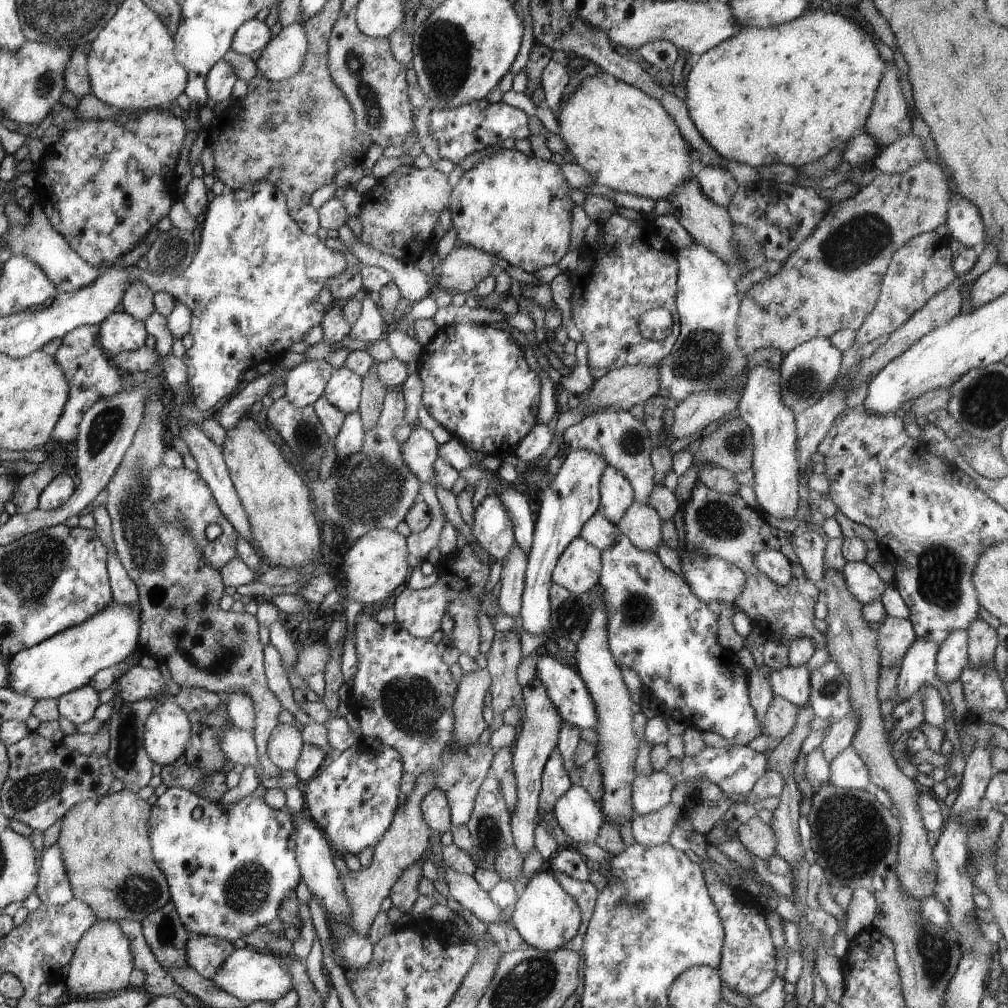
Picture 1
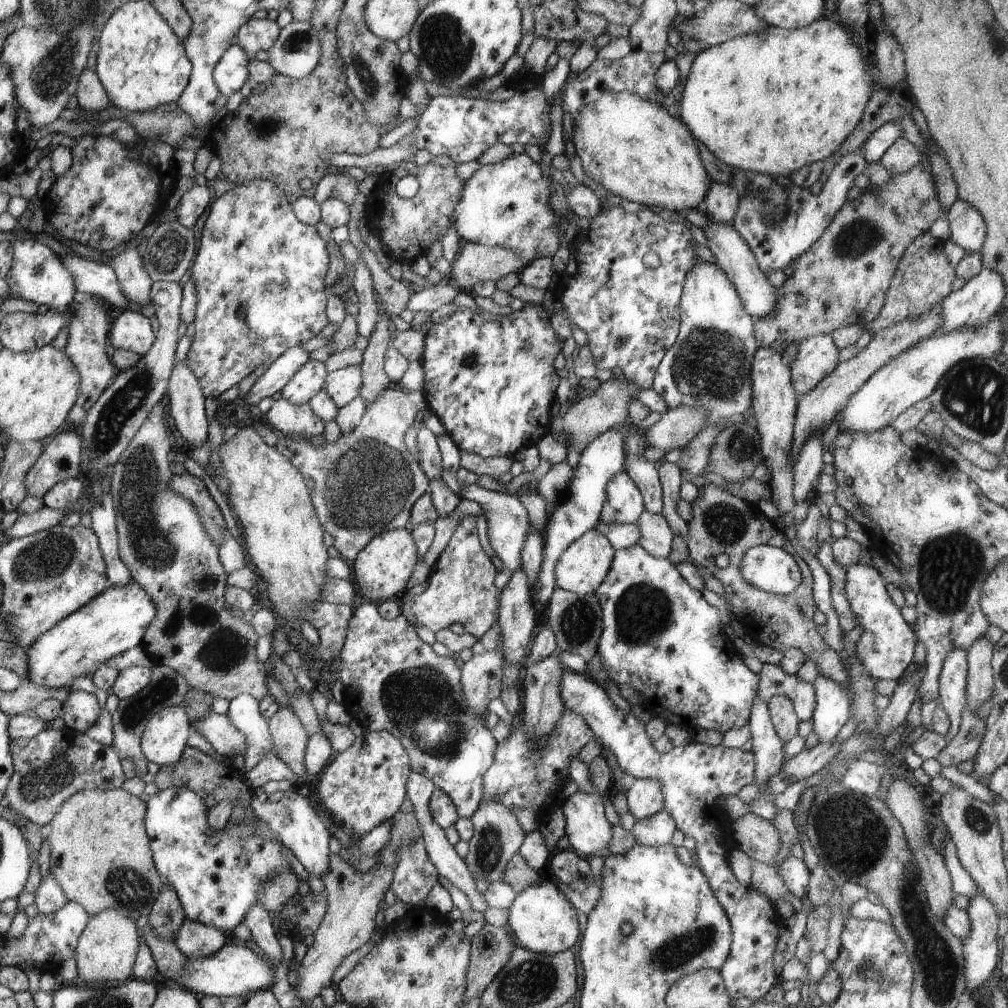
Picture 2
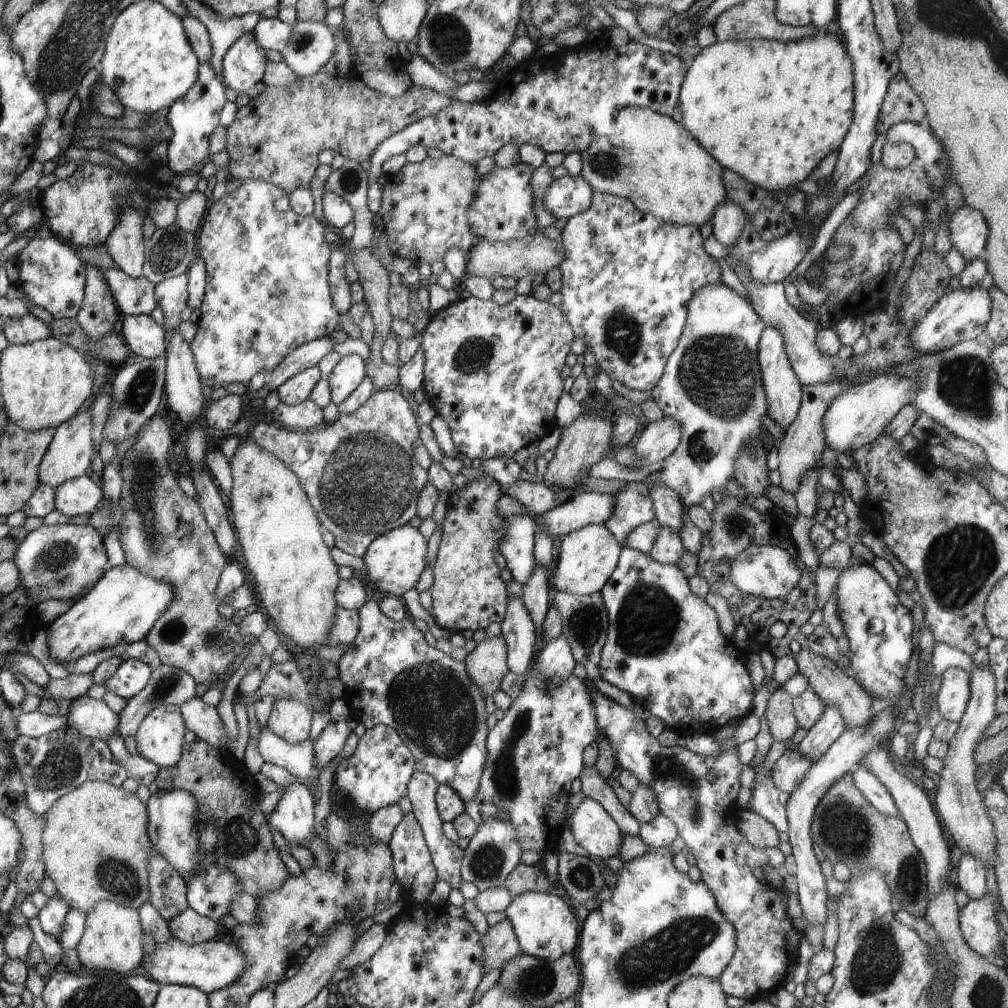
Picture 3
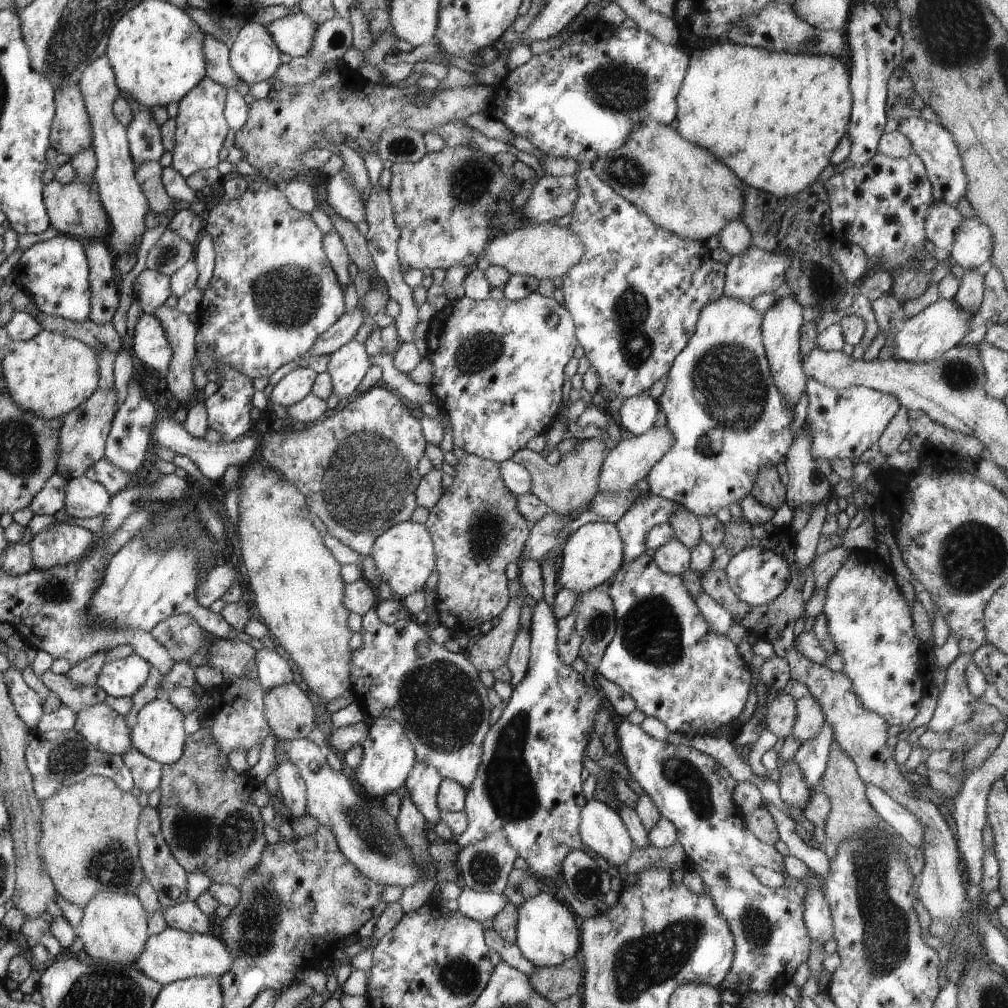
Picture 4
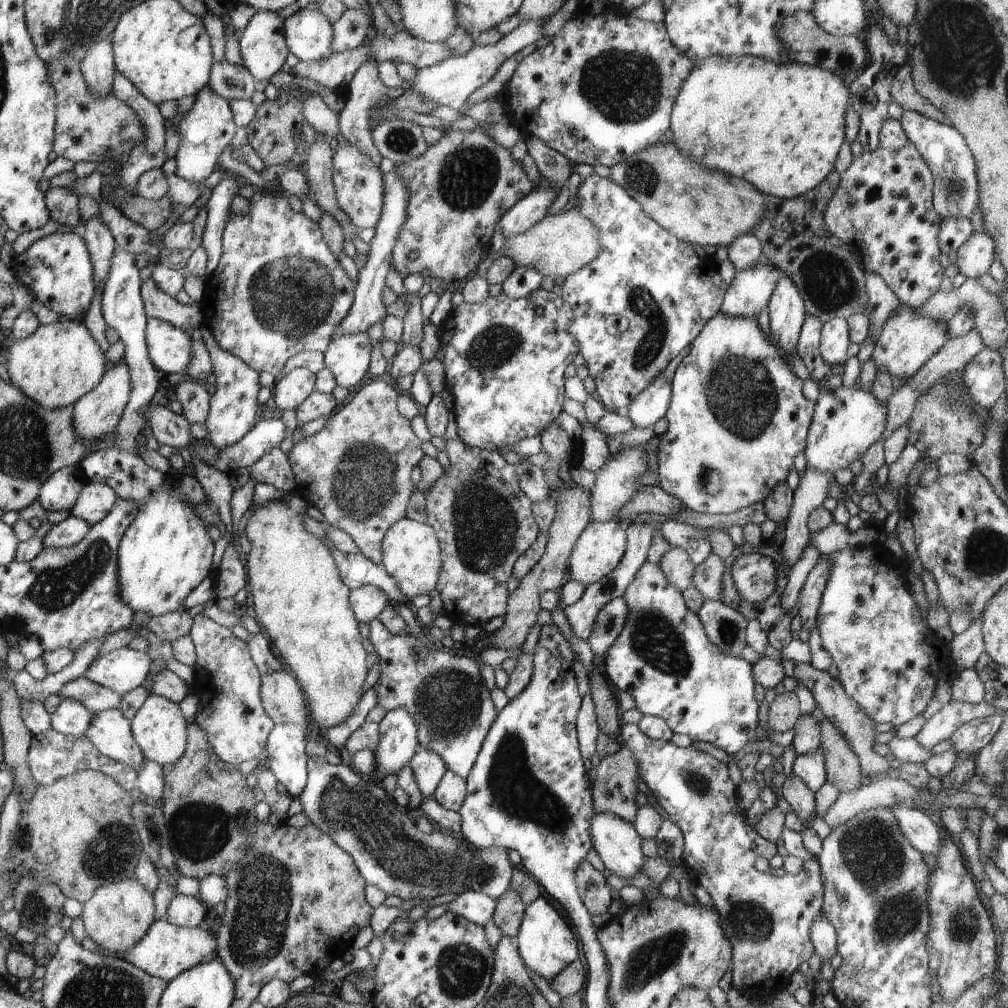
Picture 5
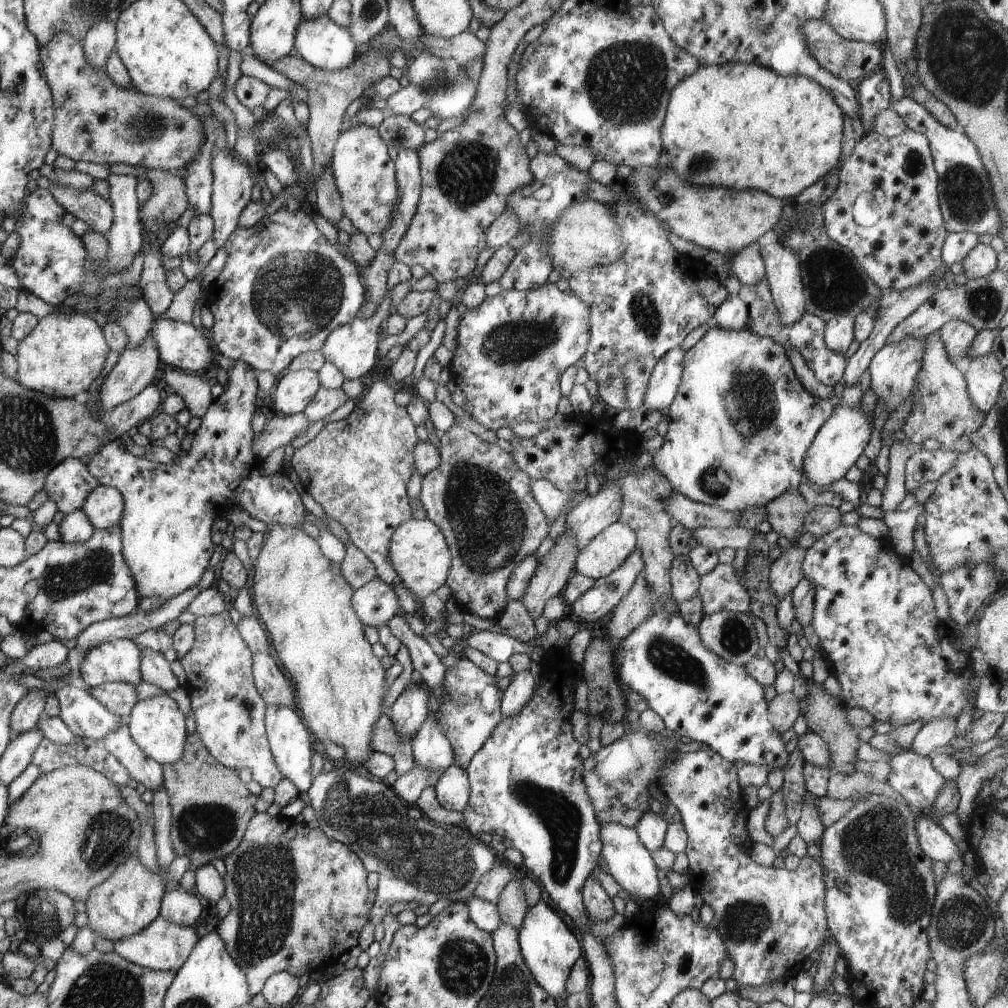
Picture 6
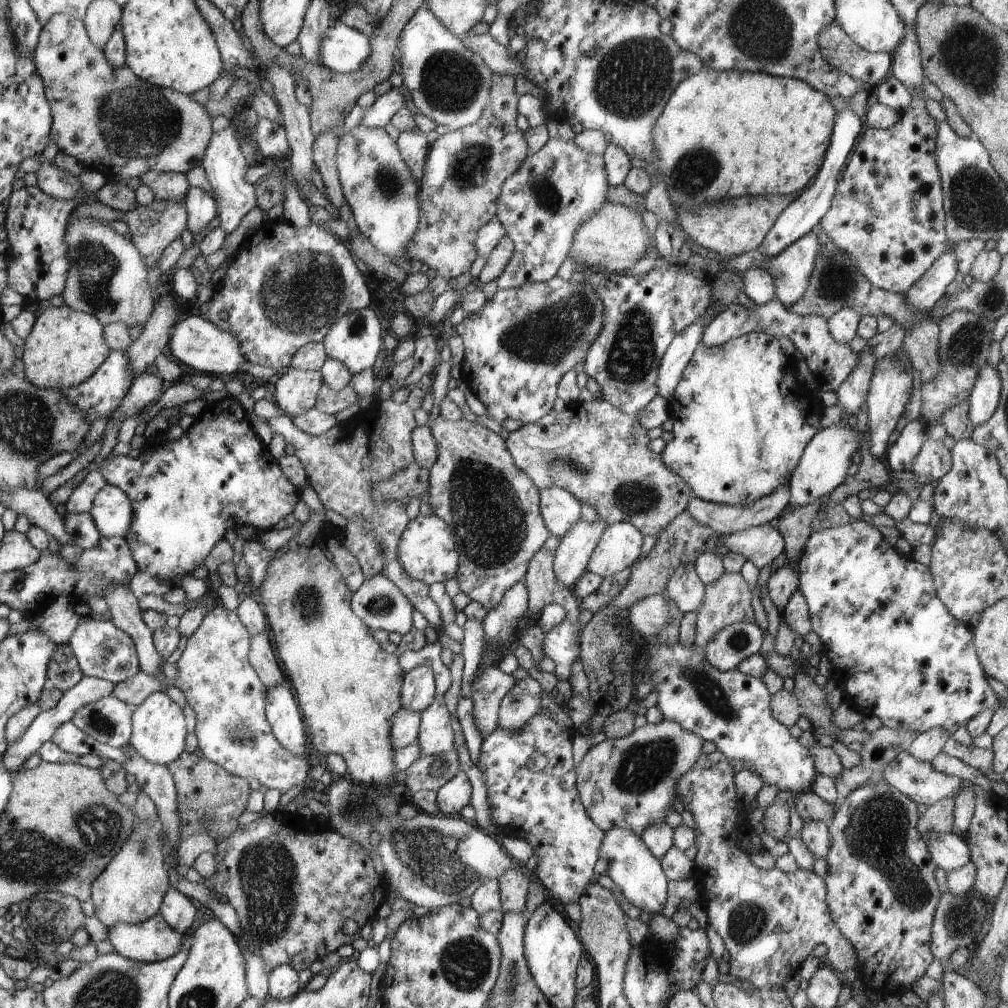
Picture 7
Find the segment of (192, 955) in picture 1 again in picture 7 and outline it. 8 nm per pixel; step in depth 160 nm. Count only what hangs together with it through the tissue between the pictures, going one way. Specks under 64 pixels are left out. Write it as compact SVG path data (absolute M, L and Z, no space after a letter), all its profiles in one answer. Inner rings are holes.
M170 887L159 913L165 917L172 928L177 929L178 932L186 932L194 924L196 915L201 915L201 911L196 902Z

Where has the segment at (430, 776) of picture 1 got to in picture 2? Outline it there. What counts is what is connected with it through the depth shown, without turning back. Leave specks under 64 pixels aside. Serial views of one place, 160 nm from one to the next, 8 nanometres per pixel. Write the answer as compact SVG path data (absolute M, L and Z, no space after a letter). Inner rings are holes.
M414 811L409 813L400 813L394 818L391 824L390 838L384 849L379 852L377 856L377 863L366 872L357 871L352 864L346 862L344 857L334 855L330 860L330 870L325 877L322 877L324 883L324 894L328 900L328 907L326 907L325 918L322 919L321 926L313 934L315 941L308 948L306 955L301 961L301 967L297 972L297 986L294 988L297 997L302 999L305 1004L308 1004L315 996L320 995L323 988L330 986L332 982L332 974L336 967L348 956L354 952L357 948L360 948L363 944L366 944L368 940L374 938L374 934L378 927L376 925L376 914L382 907L381 904L384 900L384 894L388 892L391 884L394 880L395 867L399 863L399 853L403 847L406 847L410 843L413 843L416 839L422 836L422 829Z

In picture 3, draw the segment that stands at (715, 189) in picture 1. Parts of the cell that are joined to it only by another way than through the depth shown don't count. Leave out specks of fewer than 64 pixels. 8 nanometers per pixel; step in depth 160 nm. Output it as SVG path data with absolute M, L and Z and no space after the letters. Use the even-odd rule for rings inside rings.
M726 199L725 203L714 209L710 221L713 226L714 238L727 247L737 242L747 221L747 214L739 204Z

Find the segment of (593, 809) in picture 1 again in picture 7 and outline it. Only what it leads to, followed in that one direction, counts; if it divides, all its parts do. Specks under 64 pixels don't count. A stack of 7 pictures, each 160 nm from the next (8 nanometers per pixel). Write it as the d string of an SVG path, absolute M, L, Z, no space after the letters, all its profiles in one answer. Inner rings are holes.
M614 827L605 832L599 858L608 860L607 875L622 890L622 894L641 911L648 911L652 916L660 913L667 901L667 876L659 859L643 843L641 835L629 828Z

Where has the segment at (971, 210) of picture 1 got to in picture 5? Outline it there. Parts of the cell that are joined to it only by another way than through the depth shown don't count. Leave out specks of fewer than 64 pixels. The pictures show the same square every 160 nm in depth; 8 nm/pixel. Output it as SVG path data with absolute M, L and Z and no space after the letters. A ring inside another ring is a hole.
M974 231L972 236L957 250L958 270L968 279L978 279L995 261L994 239L983 232Z

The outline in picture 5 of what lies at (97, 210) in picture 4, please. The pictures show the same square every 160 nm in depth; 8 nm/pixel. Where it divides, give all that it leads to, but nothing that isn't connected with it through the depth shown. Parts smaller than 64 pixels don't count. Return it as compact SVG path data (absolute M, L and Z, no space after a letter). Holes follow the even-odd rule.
M50 187L46 191L46 204L49 207L49 215L59 224L78 226L85 223L79 213L79 196L69 188Z

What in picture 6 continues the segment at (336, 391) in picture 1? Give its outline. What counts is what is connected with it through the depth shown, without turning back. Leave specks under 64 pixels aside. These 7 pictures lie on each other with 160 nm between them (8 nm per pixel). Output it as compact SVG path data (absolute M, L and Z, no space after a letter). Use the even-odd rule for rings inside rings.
M386 294L384 302L380 304L380 308L376 310L376 314L369 319L363 319L360 316L352 319L342 327L338 327L329 338L325 340L324 346L321 348L325 356L326 362L335 364L345 376L346 379L362 378L364 374L368 374L376 360L378 360L378 338L380 338L380 324L387 320L392 305L390 294Z

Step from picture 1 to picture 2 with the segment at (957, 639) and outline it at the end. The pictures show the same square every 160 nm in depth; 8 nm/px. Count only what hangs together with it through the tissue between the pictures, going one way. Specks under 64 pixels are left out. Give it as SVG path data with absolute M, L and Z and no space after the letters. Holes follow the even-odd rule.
M955 648L945 656L939 674L937 701L949 716L951 727L945 734L951 741L959 731L961 712L967 706L967 649Z

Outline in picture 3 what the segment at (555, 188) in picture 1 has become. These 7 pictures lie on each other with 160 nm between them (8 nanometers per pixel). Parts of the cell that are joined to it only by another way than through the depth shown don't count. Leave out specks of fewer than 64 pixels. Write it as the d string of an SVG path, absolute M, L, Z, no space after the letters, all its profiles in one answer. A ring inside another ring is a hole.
M518 163L509 168L495 165L488 173L480 176L474 200L467 208L470 230L481 239L508 242L542 232L534 213L534 194L530 185L534 168L526 163Z

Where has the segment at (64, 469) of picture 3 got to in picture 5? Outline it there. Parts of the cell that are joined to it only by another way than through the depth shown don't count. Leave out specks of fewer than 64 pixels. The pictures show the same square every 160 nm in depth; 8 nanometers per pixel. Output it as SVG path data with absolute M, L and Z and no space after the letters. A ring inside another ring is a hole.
M115 363L115 367L106 371L100 384L84 394L73 404L73 429L77 435L87 443L98 443L111 433L115 432L116 425L120 422L122 411L132 390L130 371L126 364Z

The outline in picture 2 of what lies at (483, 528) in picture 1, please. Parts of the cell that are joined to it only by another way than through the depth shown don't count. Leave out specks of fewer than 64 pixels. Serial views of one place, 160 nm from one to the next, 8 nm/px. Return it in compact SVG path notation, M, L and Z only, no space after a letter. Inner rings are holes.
M476 483L461 487L461 498L468 498L477 502L483 510L487 520L487 534L489 543L495 555L502 560L503 565L511 571L521 567L521 552L524 541L527 539L530 524L529 514L516 495L509 495L502 491L491 491Z

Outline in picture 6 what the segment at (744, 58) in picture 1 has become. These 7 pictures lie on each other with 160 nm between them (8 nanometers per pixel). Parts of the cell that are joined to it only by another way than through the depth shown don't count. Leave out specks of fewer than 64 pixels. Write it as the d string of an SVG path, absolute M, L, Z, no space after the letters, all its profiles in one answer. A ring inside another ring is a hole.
M756 63L702 66L669 93L661 128L669 166L684 180L705 187L754 189L786 200L838 168L843 142L844 111L831 92L802 75L782 76Z

